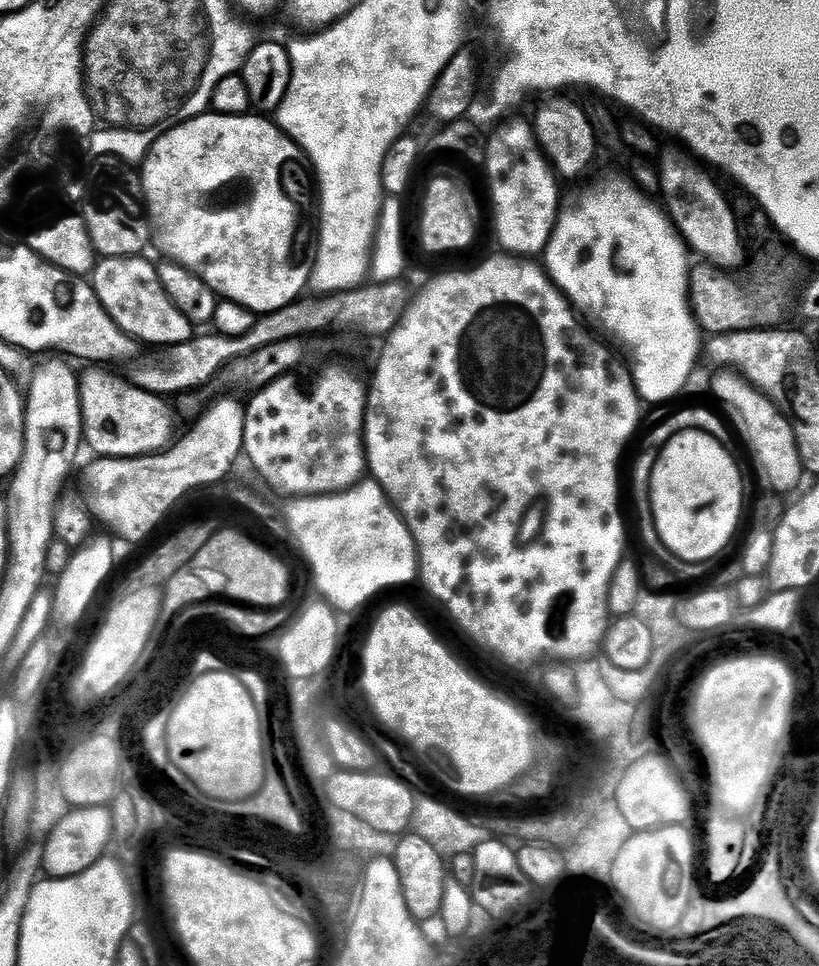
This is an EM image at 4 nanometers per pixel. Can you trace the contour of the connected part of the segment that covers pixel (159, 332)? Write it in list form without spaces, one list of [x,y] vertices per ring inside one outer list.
[[[143,255],[123,256],[114,258],[113,256],[101,259],[95,270],[93,270],[90,283],[96,292],[96,297],[102,302],[106,314],[127,336],[141,345],[164,344],[171,346],[181,344],[192,339],[194,335],[194,325],[170,302],[166,290],[160,281],[160,273],[157,265],[144,260]]]

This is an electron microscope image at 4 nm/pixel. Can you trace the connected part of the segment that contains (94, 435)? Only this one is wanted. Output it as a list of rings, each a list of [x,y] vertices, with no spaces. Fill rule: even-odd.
[[[92,366],[88,373],[80,376],[80,405],[82,406],[82,418],[84,419],[84,440],[96,451],[97,457],[138,457],[146,456],[151,453],[161,453],[173,443],[172,436],[172,412],[168,409],[169,401],[162,396],[156,396],[153,392],[147,392],[136,387],[131,379],[123,380],[120,376],[115,376],[115,371],[105,370],[100,366]]]

